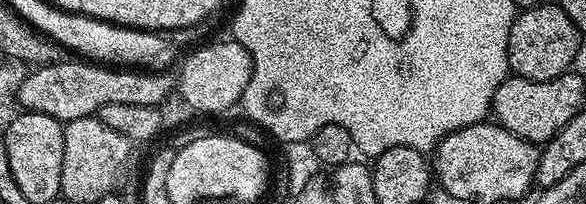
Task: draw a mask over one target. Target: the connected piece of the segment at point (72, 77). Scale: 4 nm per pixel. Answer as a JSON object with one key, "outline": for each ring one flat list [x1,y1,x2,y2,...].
{"outline":[[87,61,66,62,46,63,32,69,25,79,23,76,16,89,17,104,24,111,46,113,46,117,54,117,65,124,78,121,78,117,96,115,102,109,102,105,160,107,178,91,177,76,167,70,125,69]]}

